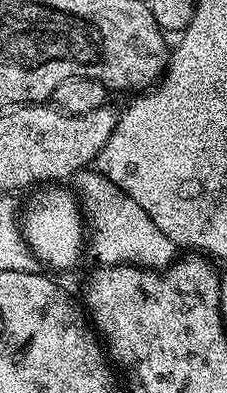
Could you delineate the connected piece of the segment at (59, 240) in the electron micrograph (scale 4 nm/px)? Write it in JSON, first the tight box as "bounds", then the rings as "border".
{"bounds":[20,188,88,270],"border":[[[42,188],[34,192],[39,194],[29,195],[30,203],[27,204],[22,218],[20,214],[20,229],[30,251],[43,267],[70,270],[81,260],[82,241],[85,238],[87,241],[88,238],[88,230],[84,225],[84,211],[73,193],[70,195],[66,190],[50,189],[54,188]]]}

